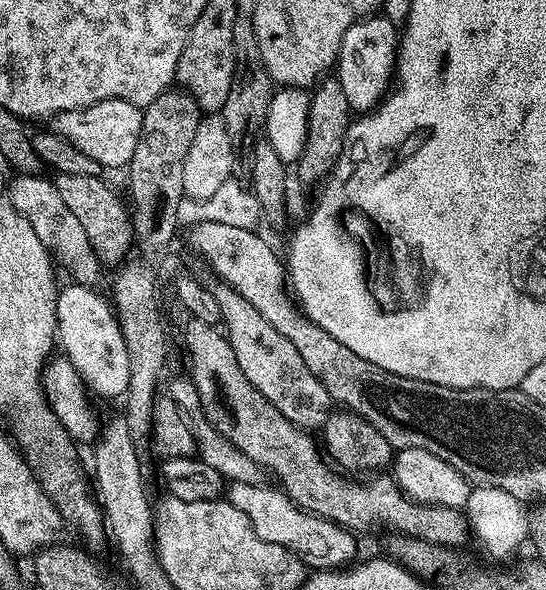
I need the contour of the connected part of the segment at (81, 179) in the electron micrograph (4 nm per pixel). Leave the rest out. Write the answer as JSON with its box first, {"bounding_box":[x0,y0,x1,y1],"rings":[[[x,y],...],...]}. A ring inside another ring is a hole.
{"bounding_box":[52,173,135,263],"rings":[[[58,173],[52,178],[52,183],[55,191],[59,191],[60,197],[63,198],[63,204],[74,213],[75,219],[79,219],[83,231],[87,231],[87,239],[92,243],[93,252],[98,258],[105,263],[121,263],[126,260],[125,252],[135,245],[133,222],[126,202],[117,198],[116,191],[105,180],[104,176]]]}

